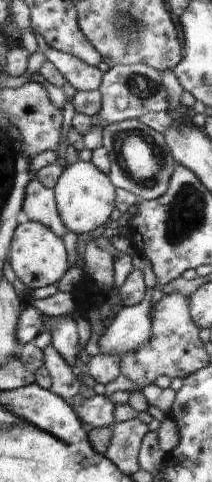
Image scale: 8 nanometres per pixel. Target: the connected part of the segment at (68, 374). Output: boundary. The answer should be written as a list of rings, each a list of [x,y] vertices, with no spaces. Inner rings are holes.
[[[51,344],[46,345],[42,349],[44,356],[44,366],[48,369],[48,373],[52,379],[52,393],[66,401],[70,401],[76,394],[80,394],[80,376],[68,367],[64,358],[52,347]]]

